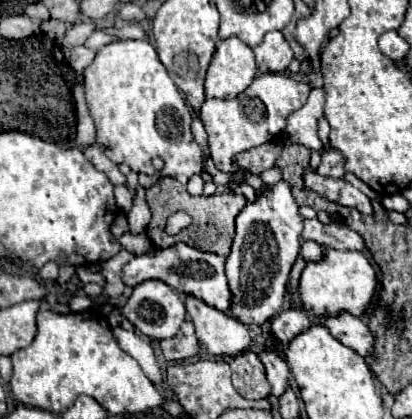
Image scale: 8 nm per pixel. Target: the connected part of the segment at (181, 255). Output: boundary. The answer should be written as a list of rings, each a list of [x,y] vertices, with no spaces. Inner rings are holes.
[[[173,244],[169,248],[157,250],[155,254],[141,254],[135,256],[129,264],[123,266],[121,272],[123,284],[135,288],[145,280],[163,280],[165,284],[169,284],[173,290],[177,290],[179,294],[185,296],[195,296],[199,300],[203,300],[205,304],[227,312],[229,310],[229,286],[227,286],[227,278],[225,278],[225,258],[217,256],[217,254],[209,254],[209,252],[201,252],[197,248],[191,248],[187,244]]]

